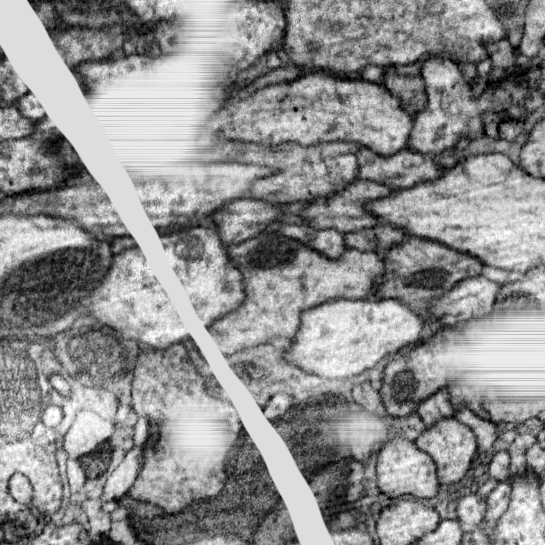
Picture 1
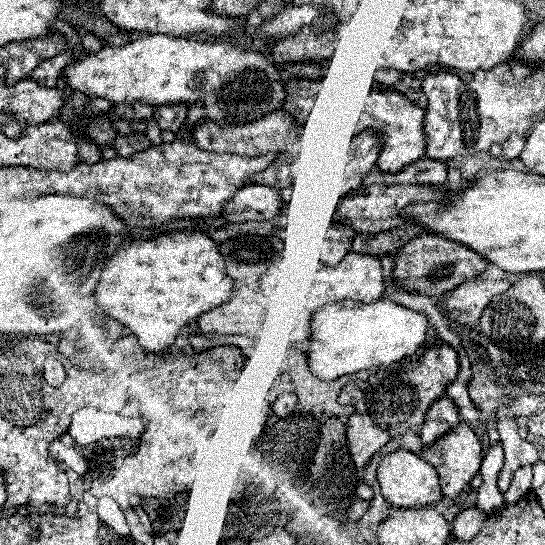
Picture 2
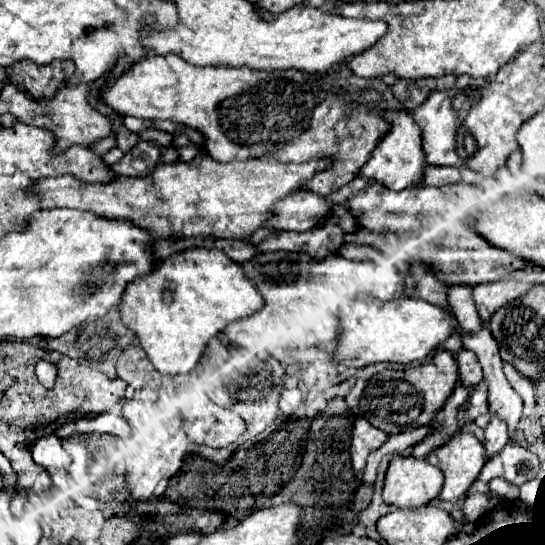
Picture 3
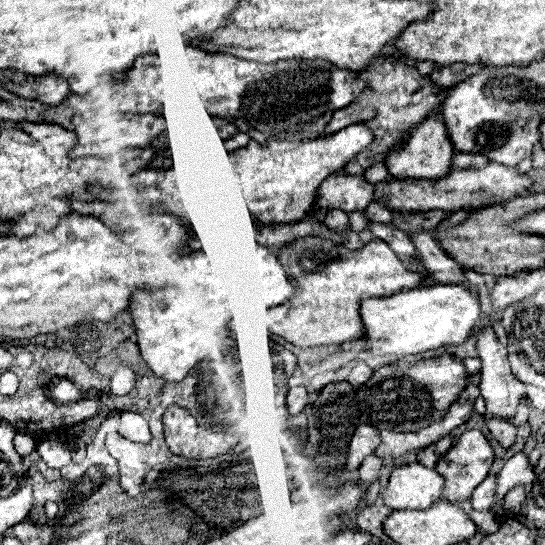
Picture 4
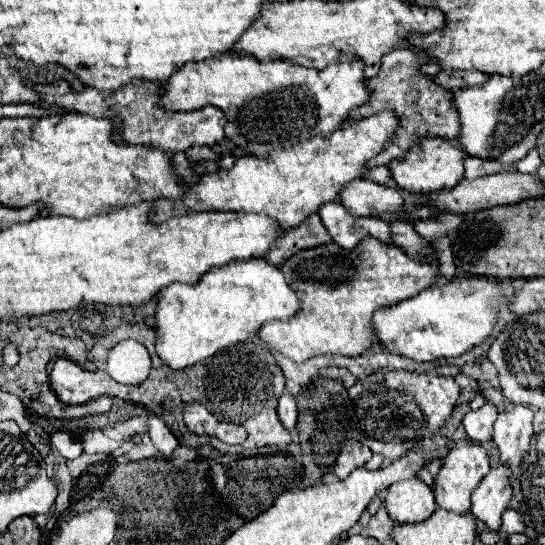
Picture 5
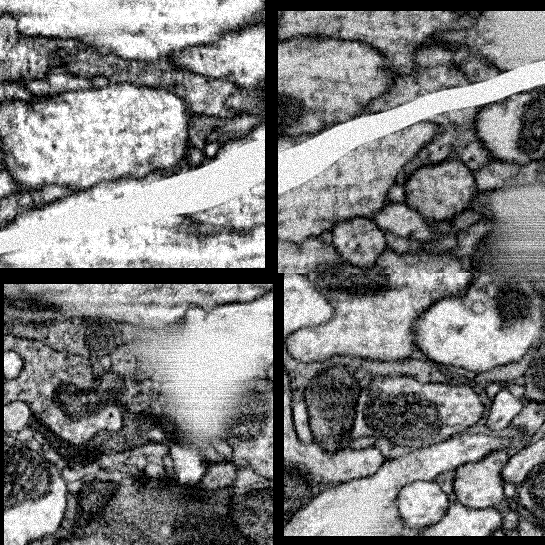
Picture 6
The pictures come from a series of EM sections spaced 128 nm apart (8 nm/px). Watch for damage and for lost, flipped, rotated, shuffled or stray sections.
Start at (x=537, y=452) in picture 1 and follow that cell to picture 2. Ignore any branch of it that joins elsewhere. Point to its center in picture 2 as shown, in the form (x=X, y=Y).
(x=518, y=453)

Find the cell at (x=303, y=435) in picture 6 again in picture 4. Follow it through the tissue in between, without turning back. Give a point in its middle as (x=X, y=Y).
(x=298, y=397)

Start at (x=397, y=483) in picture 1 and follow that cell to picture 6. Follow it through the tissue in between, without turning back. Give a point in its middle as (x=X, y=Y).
(x=421, y=504)

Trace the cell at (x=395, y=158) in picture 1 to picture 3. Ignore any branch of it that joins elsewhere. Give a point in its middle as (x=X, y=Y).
(x=440, y=177)

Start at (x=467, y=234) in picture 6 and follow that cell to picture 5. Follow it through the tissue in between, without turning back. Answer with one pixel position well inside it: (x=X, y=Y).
(x=442, y=224)

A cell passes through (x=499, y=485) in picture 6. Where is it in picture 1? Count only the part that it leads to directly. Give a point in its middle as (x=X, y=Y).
(x=452, y=447)

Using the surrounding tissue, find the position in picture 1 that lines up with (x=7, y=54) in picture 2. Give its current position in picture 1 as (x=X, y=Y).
(x=9, y=76)

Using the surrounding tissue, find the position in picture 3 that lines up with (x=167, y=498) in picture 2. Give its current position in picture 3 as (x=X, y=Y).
(x=180, y=493)

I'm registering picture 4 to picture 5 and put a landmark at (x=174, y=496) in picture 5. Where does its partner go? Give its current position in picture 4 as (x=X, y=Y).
(x=159, y=506)

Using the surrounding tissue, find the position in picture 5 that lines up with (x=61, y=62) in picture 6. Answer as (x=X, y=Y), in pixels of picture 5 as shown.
(x=76, y=89)

